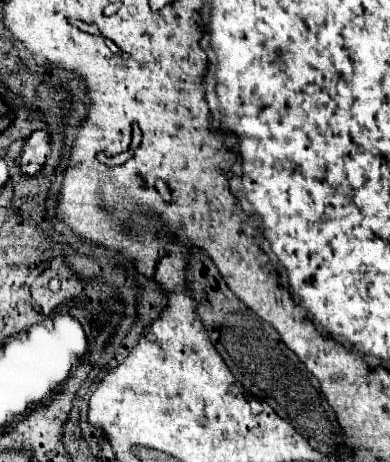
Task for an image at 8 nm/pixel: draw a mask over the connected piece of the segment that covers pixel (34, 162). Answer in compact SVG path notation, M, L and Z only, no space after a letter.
M34 131L20 153L18 159L18 169L22 175L36 175L40 171L40 167L46 161L46 155L50 153L48 147L48 133L46 131Z

